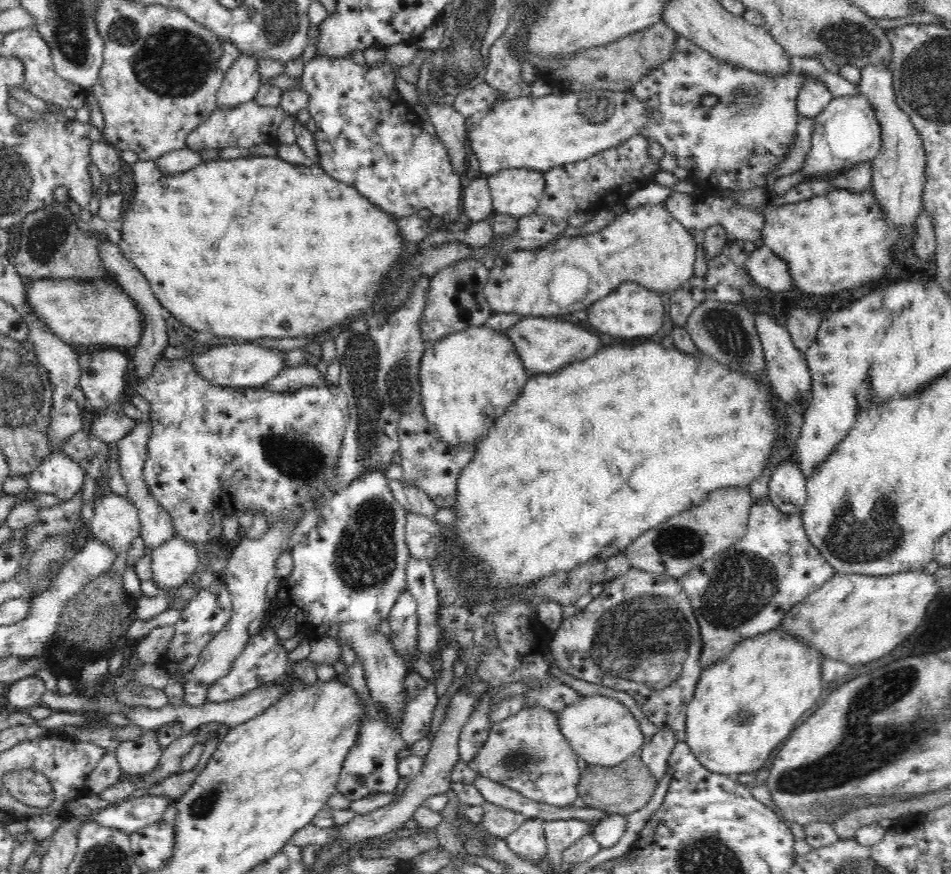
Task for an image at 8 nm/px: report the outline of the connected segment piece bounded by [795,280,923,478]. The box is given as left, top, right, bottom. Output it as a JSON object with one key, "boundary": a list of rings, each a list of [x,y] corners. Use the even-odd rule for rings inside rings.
{"boundary":[[[922,280],[900,281],[864,295],[847,308],[831,312],[821,321],[817,337],[807,352],[807,364],[812,378],[811,402],[804,416],[804,424],[795,442],[798,463],[806,477],[814,468],[832,454],[836,444],[846,438],[854,426],[859,409],[856,389],[869,376],[876,354],[888,326],[900,315],[906,304],[911,304],[921,295]]]}

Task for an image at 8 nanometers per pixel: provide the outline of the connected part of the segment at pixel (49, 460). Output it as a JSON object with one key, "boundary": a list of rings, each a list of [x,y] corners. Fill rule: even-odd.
{"boundary":[[[50,453],[30,474],[29,490],[32,493],[56,495],[63,501],[71,500],[83,490],[87,472],[66,453]]]}

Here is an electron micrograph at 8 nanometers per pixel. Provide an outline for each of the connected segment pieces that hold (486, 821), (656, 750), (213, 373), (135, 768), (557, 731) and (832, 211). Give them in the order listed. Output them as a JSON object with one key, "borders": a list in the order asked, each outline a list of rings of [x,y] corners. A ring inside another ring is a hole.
{"borders":[[[[486,801],[481,807],[484,811],[481,825],[487,829],[490,836],[500,840],[505,840],[512,832],[518,830],[527,819],[523,814]]],[[[660,729],[652,742],[645,744],[641,750],[642,762],[651,770],[655,778],[662,778],[668,770],[669,758],[676,746],[674,731]]],[[[238,341],[228,346],[212,347],[210,352],[204,356],[196,358],[193,364],[196,371],[210,383],[232,387],[265,387],[268,382],[272,382],[276,376],[280,376],[287,366],[286,351],[278,351],[268,346],[260,346],[250,342]]],[[[144,732],[137,740],[124,741],[115,750],[125,776],[140,776],[151,773],[163,755],[154,733]]],[[[525,706],[516,714],[491,724],[486,742],[468,762],[480,776],[498,782],[522,796],[552,806],[570,806],[578,798],[581,774],[578,756],[562,734],[559,713],[543,706]]],[[[832,189],[825,196],[783,205],[774,205],[770,201],[763,215],[764,226],[760,232],[762,244],[768,246],[776,258],[782,259],[788,265],[785,269],[790,273],[792,289],[798,289],[802,294],[832,295],[844,292],[880,278],[886,268],[894,264],[892,246],[898,240],[898,233],[886,223],[886,217],[878,207],[872,190],[852,193],[844,189]]]]}

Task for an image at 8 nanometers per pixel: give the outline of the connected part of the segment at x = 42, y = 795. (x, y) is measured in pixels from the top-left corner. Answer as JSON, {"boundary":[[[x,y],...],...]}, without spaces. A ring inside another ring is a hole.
{"boundary":[[[33,768],[8,770],[2,776],[2,783],[14,799],[30,807],[49,807],[56,798],[50,779]]]}

